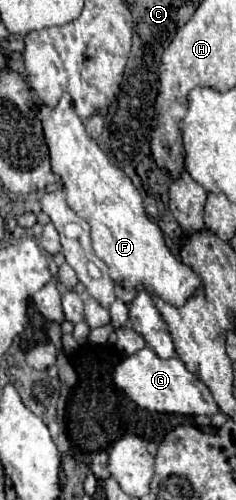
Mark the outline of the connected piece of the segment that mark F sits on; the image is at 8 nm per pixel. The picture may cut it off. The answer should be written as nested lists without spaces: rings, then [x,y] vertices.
[[[63,93],[55,107],[39,105],[37,119],[43,125],[51,169],[61,177],[67,189],[69,207],[91,225],[93,249],[109,267],[111,279],[125,289],[145,285],[151,295],[159,295],[163,301],[181,307],[195,289],[201,287],[199,277],[167,249],[161,229],[145,215],[141,195],[131,179],[113,165],[99,145],[85,133],[69,93]]]

